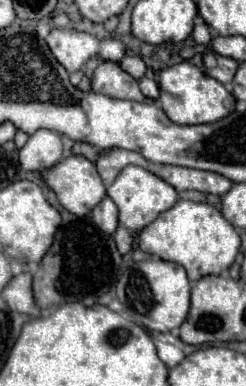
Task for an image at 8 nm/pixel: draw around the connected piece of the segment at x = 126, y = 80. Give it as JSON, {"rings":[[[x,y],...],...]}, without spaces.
{"rings":[[[104,60],[94,70],[94,76],[92,76],[92,92],[98,92],[98,94],[110,96],[110,98],[118,98],[118,100],[156,102],[156,100],[146,98],[140,92],[140,88],[138,88],[138,80],[132,78],[128,72],[124,72],[120,68],[120,64],[118,62],[112,62],[112,60]]]}

